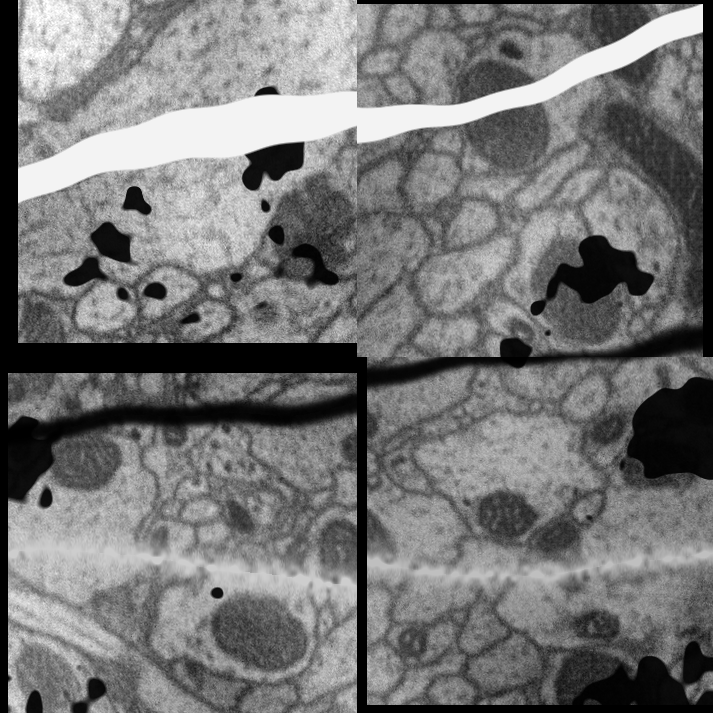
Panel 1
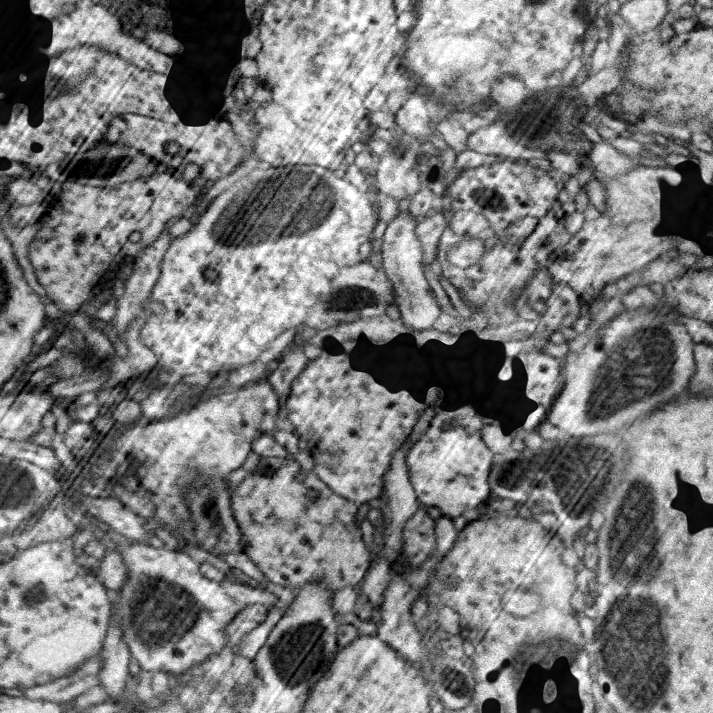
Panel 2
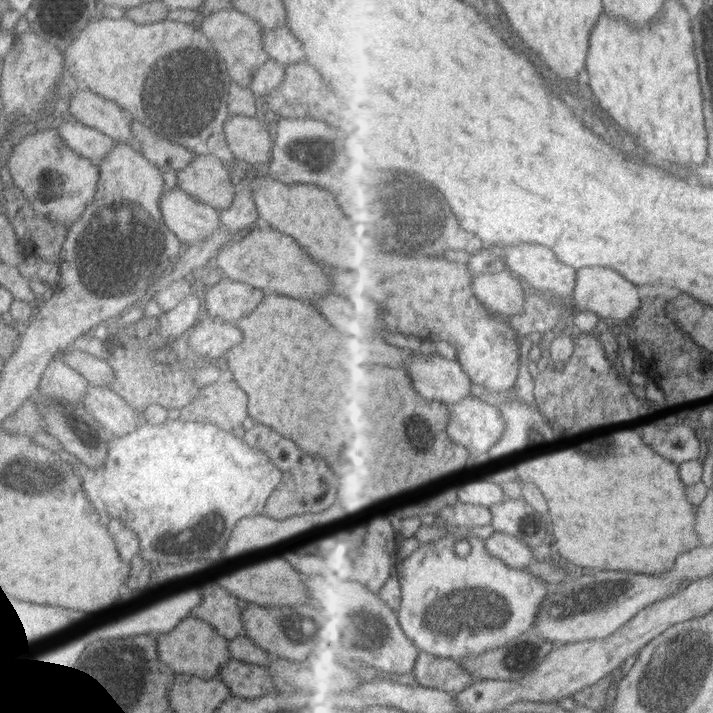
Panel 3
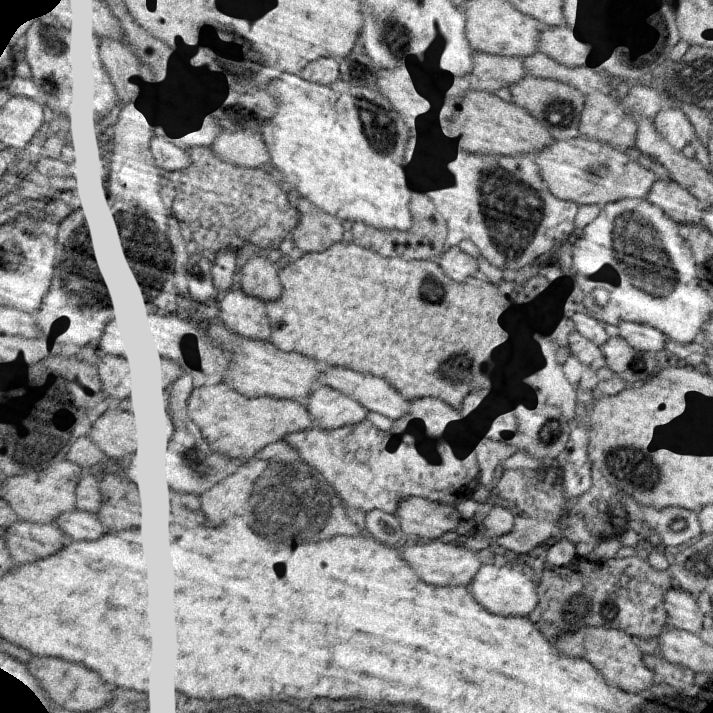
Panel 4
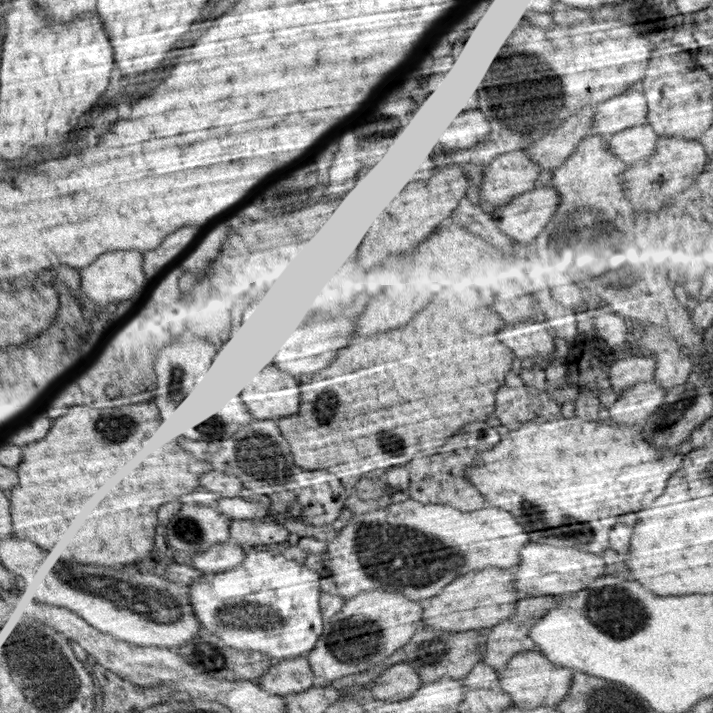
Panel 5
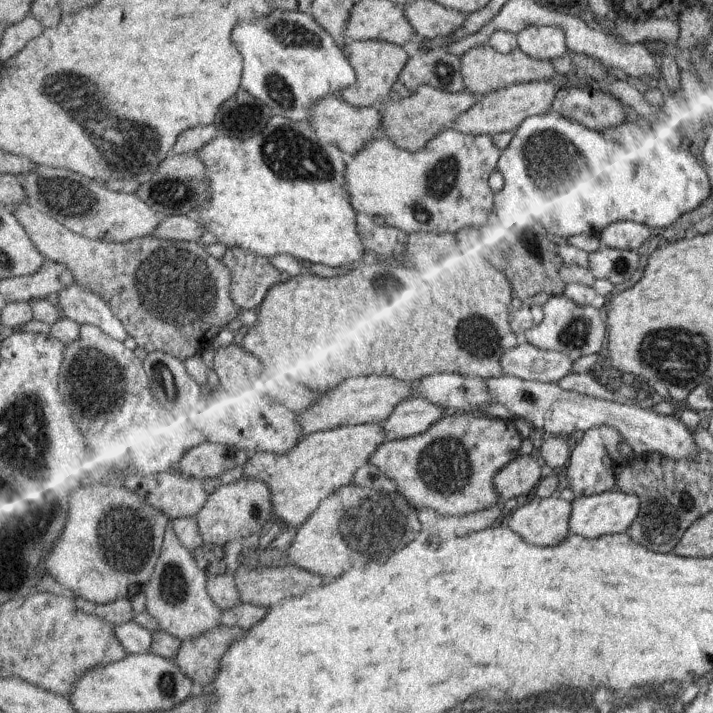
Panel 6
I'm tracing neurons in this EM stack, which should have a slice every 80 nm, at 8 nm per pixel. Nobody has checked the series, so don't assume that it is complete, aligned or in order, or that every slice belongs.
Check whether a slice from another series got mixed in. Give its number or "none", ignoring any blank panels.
2

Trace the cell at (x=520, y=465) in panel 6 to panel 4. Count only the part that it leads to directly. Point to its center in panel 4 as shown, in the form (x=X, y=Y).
(x=420, y=517)

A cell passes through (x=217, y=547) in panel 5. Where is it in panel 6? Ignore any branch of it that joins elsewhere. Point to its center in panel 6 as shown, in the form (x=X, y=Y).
(x=624, y=234)

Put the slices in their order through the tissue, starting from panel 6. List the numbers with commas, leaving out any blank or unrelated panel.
6, 1, 4, 3, 5

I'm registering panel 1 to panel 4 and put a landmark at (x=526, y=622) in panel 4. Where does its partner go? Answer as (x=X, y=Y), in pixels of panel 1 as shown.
(x=76, y=293)

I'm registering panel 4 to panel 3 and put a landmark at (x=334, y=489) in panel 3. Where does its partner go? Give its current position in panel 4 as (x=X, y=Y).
(x=440, y=246)

